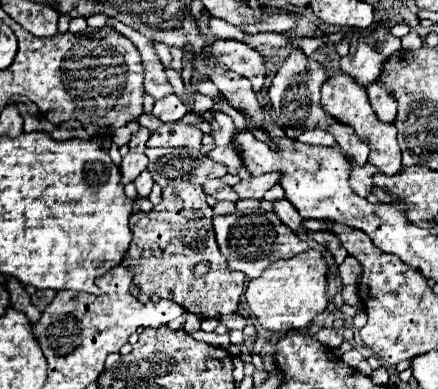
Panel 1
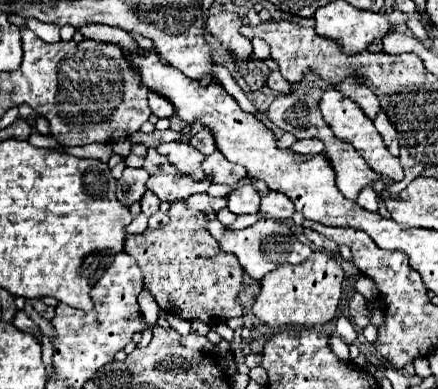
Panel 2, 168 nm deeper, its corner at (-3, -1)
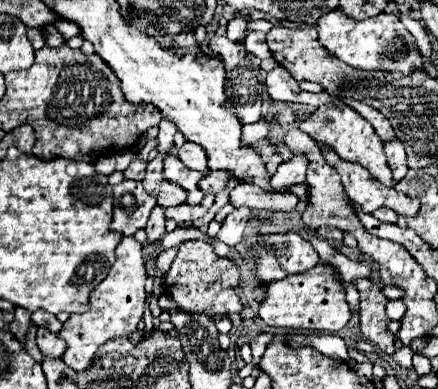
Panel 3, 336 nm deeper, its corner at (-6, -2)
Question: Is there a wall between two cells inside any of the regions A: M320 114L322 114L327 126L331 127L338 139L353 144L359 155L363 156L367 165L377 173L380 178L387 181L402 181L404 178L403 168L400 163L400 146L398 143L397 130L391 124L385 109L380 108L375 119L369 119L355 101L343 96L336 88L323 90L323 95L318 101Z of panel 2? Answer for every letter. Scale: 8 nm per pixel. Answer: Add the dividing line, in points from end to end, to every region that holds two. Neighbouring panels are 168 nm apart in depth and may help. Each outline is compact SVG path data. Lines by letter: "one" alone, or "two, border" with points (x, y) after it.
A: two, border (372, 120), (384, 145), (392, 154), (397, 156)

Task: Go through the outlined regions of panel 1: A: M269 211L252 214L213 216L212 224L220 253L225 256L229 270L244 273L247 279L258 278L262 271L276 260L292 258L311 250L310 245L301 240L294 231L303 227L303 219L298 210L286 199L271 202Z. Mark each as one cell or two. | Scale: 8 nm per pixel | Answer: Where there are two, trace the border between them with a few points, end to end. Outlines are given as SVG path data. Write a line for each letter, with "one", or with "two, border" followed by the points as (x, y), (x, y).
A: two, border (269, 210), (281, 220), (293, 231)

